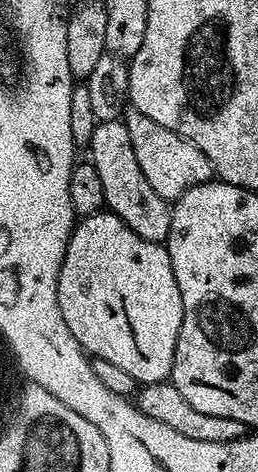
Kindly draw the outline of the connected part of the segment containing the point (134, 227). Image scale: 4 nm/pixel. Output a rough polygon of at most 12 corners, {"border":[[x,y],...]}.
{"border":[[123,120],[97,122],[90,160],[104,205],[167,243],[172,208],[142,176]]}

